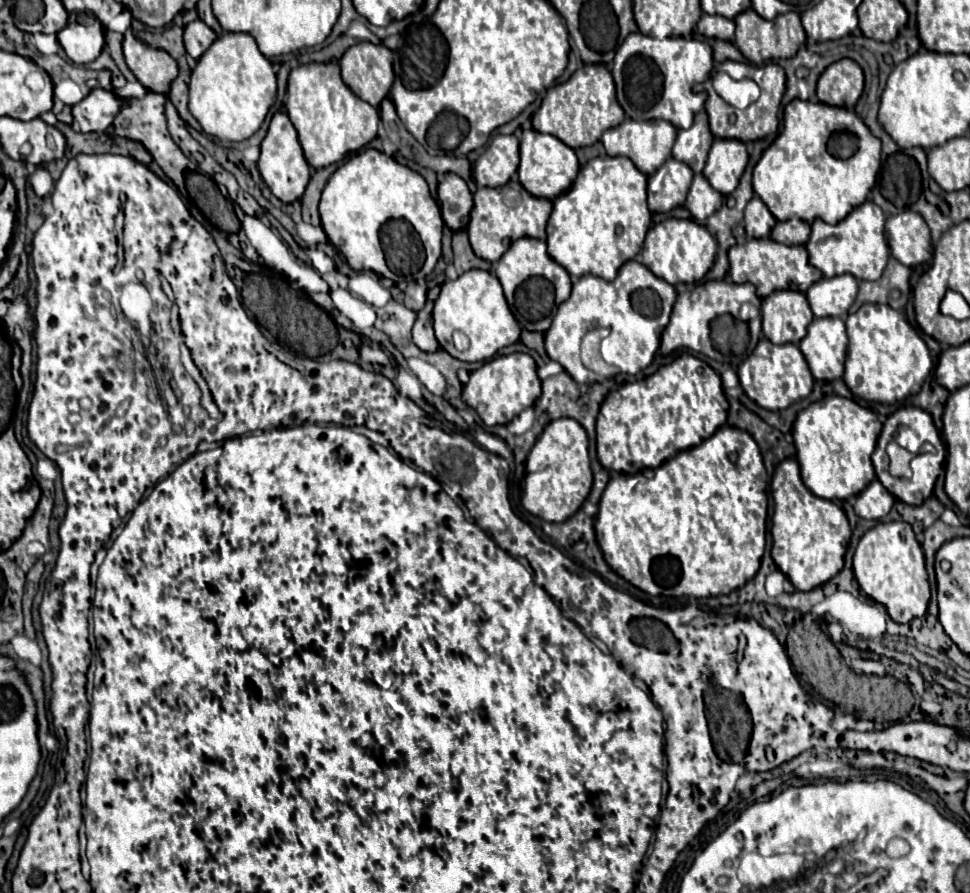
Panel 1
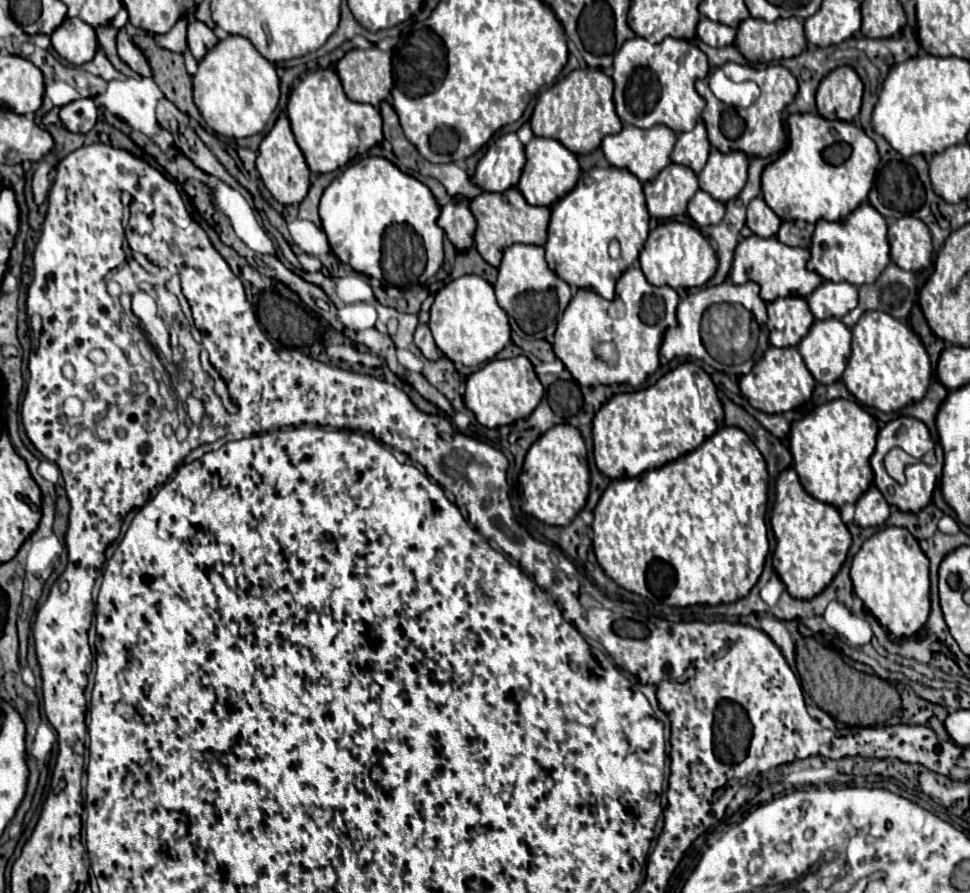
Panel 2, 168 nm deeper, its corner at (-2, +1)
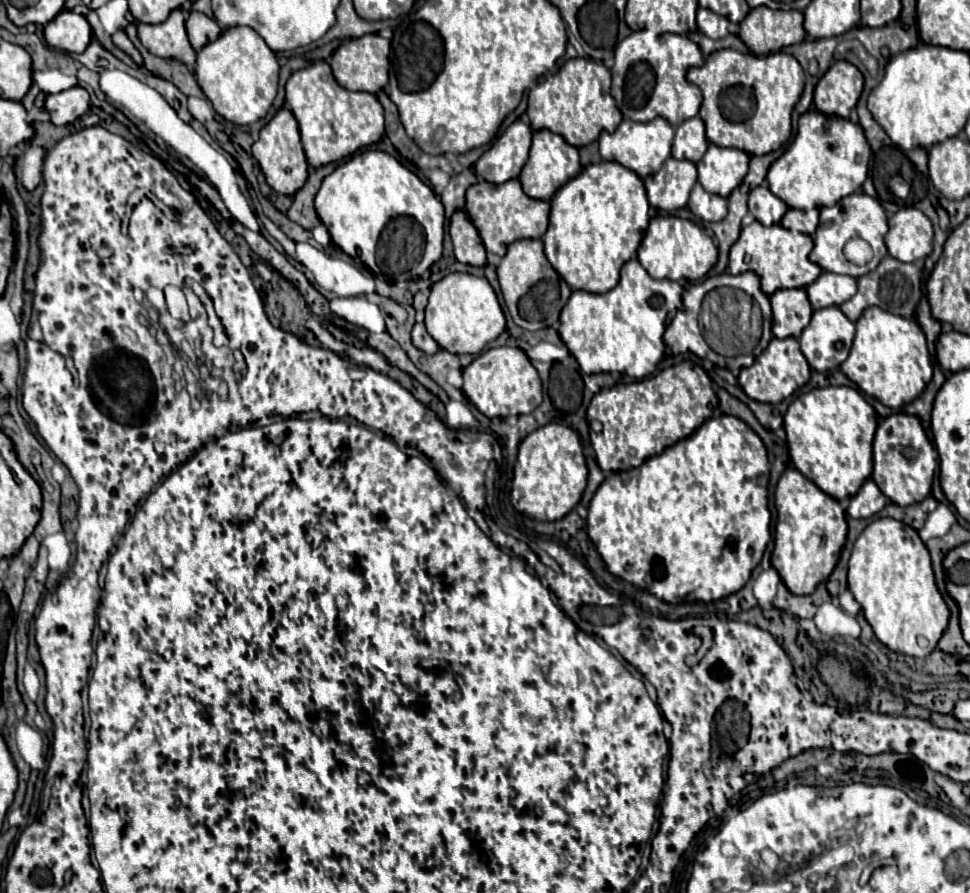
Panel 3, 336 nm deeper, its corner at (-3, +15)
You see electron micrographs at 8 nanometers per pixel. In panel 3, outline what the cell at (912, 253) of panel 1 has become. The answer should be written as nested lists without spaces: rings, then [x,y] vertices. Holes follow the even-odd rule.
[[[905,207],[889,219],[889,233],[885,235],[889,255],[913,263],[925,259],[933,251],[933,225],[929,217],[915,209]]]

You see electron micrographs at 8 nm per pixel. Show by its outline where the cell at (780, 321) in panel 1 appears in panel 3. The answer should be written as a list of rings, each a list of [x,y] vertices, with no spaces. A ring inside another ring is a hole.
[[[781,289],[771,295],[773,335],[779,339],[799,337],[809,325],[813,307],[805,289]]]

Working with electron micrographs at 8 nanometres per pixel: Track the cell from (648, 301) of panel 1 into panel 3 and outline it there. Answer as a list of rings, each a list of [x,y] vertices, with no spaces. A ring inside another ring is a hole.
[[[631,259],[623,265],[621,281],[611,291],[589,293],[589,291],[579,289],[579,291],[571,293],[567,305],[563,307],[561,319],[559,319],[561,321],[559,335],[585,373],[619,371],[619,373],[627,373],[629,377],[643,379],[655,371],[657,363],[665,356],[666,345],[663,345],[663,331],[665,331],[669,317],[673,317],[677,313],[677,309],[681,307],[679,305],[679,291],[683,293],[683,287],[679,287],[677,281],[653,279],[641,267],[639,261]]]

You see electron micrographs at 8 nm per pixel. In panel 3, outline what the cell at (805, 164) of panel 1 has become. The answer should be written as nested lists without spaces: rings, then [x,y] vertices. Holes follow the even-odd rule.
[[[811,109],[799,117],[797,135],[787,151],[771,165],[767,183],[771,193],[793,209],[831,207],[861,189],[869,176],[869,159],[871,147],[857,123],[843,117],[827,117]]]

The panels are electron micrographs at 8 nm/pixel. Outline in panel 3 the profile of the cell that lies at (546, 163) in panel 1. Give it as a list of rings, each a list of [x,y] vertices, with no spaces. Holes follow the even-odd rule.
[[[539,129],[533,133],[533,145],[529,153],[529,161],[525,163],[519,181],[523,185],[523,191],[533,199],[549,201],[559,187],[563,187],[571,177],[575,177],[581,171],[579,153],[577,147],[569,145],[561,135],[551,133],[549,129]]]

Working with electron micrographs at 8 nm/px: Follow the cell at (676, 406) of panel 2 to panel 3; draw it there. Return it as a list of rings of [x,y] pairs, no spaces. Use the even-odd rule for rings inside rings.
[[[691,361],[663,369],[659,375],[637,383],[619,383],[601,389],[587,409],[587,421],[593,425],[593,431],[589,431],[591,445],[599,467],[615,473],[639,467],[645,459],[689,437],[705,419],[713,417],[713,407],[717,409],[713,399],[715,391],[709,375]]]

